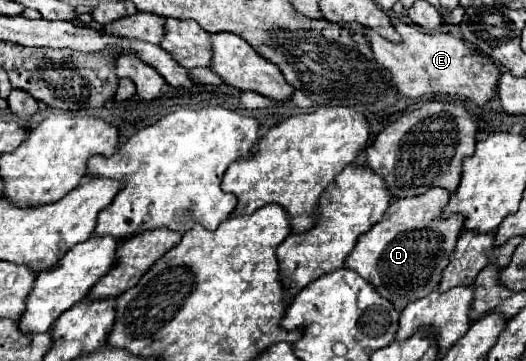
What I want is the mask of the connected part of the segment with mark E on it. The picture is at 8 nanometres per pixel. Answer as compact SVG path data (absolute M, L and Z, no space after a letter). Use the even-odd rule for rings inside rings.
M393 19L391 23L401 35L399 43L387 41L377 31L367 27L363 27L363 33L371 43L377 63L391 71L391 81L401 95L415 99L431 93L451 93L463 95L465 99L471 99L477 105L487 103L495 95L495 85L499 81L501 71L493 59L471 51L461 39L449 33L427 33L413 23L403 23L399 19Z

